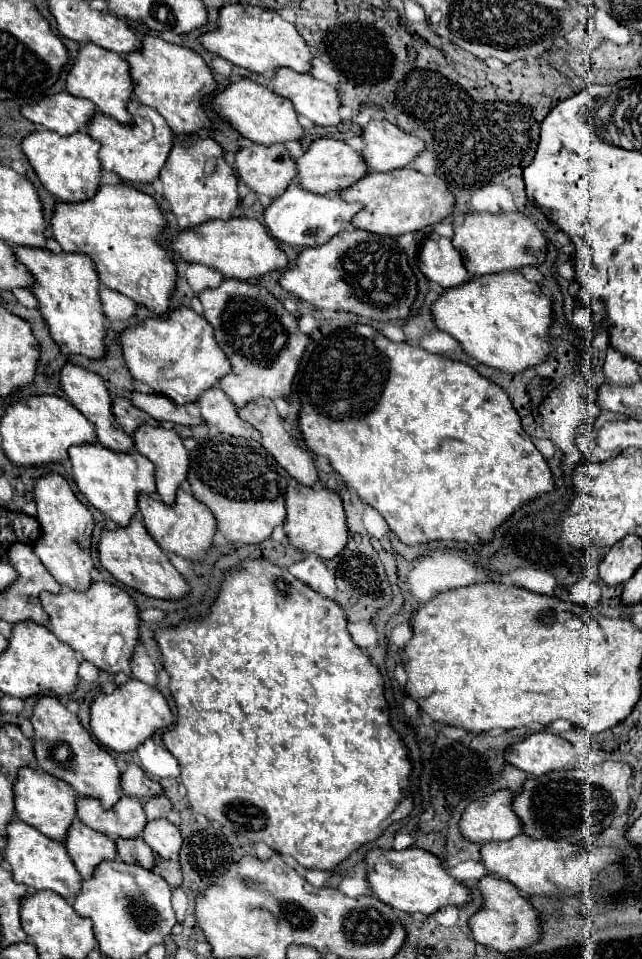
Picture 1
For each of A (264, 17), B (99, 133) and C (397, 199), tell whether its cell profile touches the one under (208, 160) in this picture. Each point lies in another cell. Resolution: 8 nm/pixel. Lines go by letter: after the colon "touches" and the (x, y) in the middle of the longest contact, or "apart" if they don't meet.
A: apart
B: touches (167, 157)
C: apart

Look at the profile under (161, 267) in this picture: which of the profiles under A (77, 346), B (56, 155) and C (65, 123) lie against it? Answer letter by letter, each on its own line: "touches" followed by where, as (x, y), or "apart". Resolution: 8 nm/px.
A: touches (91, 260)
B: touches (79, 201)
C: apart

